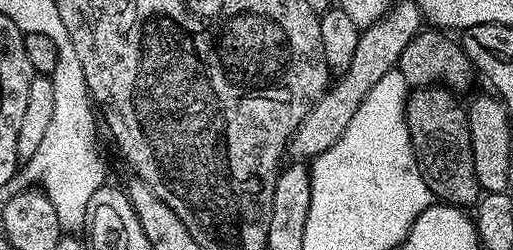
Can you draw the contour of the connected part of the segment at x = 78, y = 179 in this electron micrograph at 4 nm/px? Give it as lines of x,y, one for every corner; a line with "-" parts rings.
61,23
59,42
56,42
55,69
49,73
54,88
53,115
39,141
39,147
26,160
22,176
38,185
55,205
62,230
77,231
84,226
87,204
96,189
106,184
105,167
95,145
95,121
92,96
87,89
83,65
72,42
71,33

